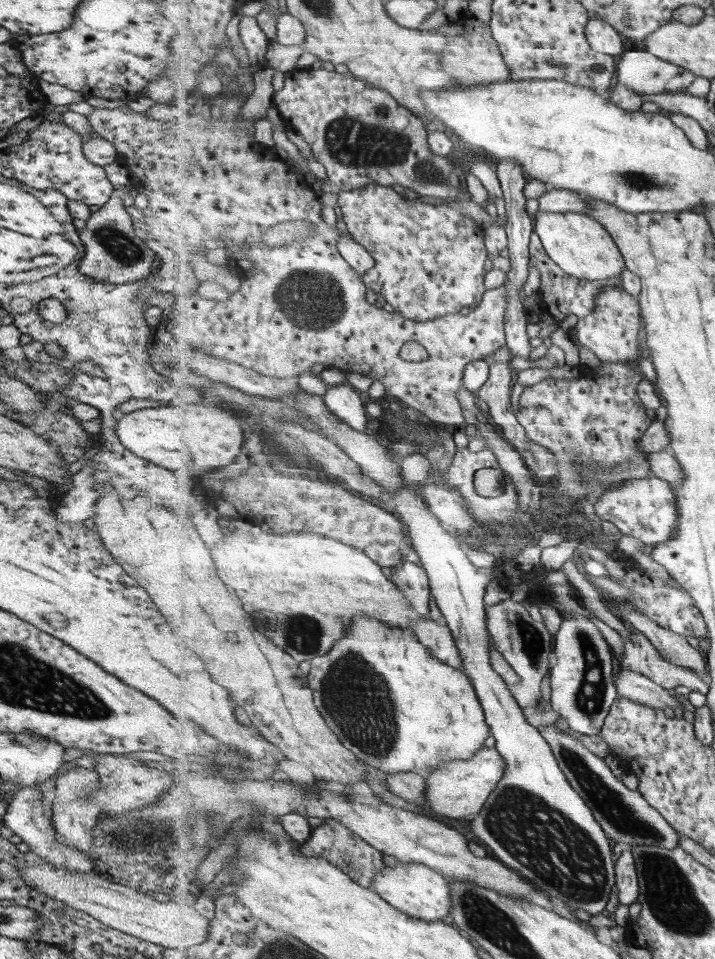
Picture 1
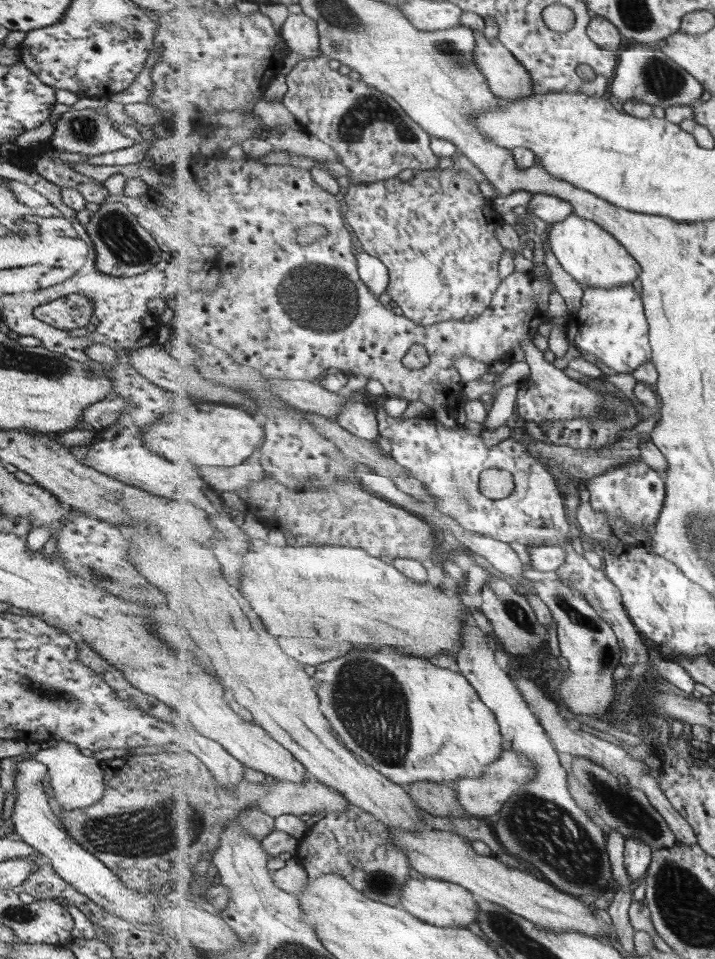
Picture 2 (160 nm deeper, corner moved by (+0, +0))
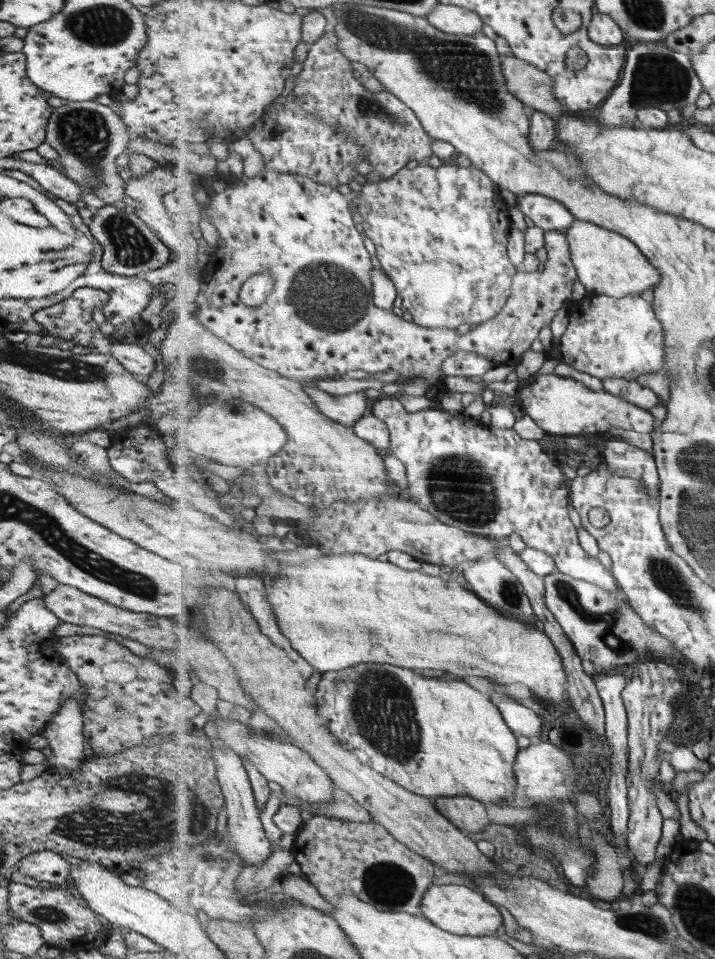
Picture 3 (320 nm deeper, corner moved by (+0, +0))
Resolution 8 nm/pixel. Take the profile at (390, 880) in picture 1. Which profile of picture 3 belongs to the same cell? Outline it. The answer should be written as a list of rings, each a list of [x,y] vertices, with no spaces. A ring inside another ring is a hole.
[[[433,886],[423,898],[421,905],[423,916],[431,922],[436,923],[438,927],[453,934],[469,936],[491,936],[497,932],[502,932],[503,916],[497,905],[489,902],[480,892],[471,890],[467,886]]]

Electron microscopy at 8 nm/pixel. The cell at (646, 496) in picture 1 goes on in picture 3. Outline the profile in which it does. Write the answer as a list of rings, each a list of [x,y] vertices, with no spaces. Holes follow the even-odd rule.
[[[608,440],[605,443],[605,464],[610,471],[627,478],[641,479],[648,488],[650,497],[659,499],[660,496],[660,471],[654,453],[643,450],[638,446],[621,440]]]

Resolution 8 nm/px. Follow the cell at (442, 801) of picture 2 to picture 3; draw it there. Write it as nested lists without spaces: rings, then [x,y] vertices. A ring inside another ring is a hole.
[[[442,797],[434,800],[440,814],[463,832],[483,833],[492,824],[484,802],[470,797]]]

